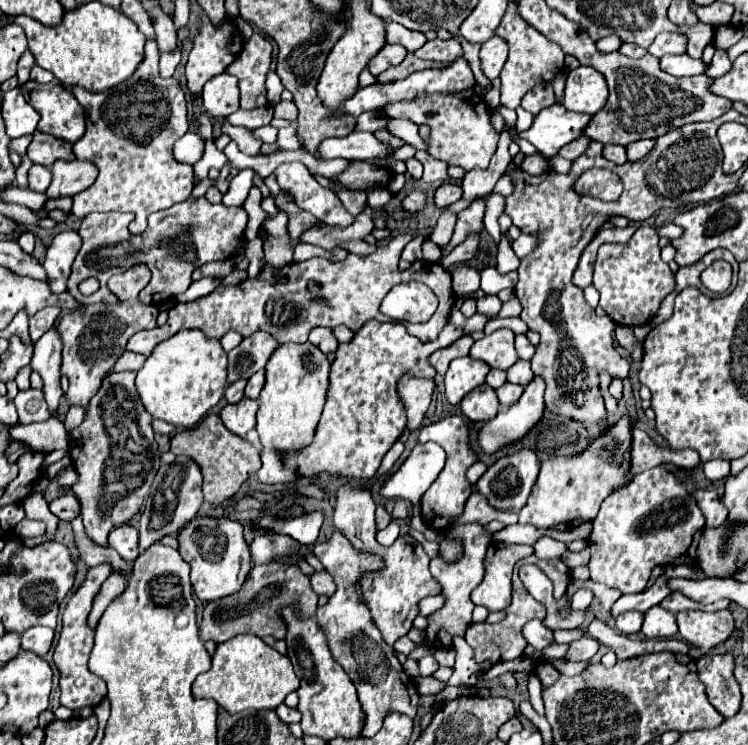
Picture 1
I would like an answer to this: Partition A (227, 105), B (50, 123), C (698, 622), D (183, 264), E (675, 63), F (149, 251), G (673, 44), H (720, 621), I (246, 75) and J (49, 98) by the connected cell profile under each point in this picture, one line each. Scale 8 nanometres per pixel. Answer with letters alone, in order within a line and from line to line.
A
B J
C H
D F
E
G
I

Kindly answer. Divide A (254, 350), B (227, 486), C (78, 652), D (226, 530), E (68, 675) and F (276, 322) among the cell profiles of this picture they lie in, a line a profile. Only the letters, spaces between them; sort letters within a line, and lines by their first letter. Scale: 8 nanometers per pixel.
A
B
C E
D
F

